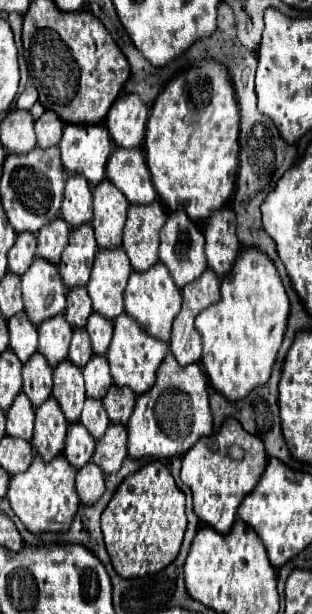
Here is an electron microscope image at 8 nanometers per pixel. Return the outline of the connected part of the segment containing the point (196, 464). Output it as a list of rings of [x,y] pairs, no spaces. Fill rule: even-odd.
[[[229,418],[217,434],[201,438],[197,446],[193,446],[183,456],[181,480],[193,492],[193,510],[201,518],[201,522],[213,526],[219,534],[227,534],[235,522],[237,506],[257,486],[257,482],[265,472],[265,466],[267,466],[267,454],[263,442],[257,436],[245,432],[237,420]],[[231,446],[241,446],[243,450],[241,460],[221,456],[221,452],[229,450]]]

